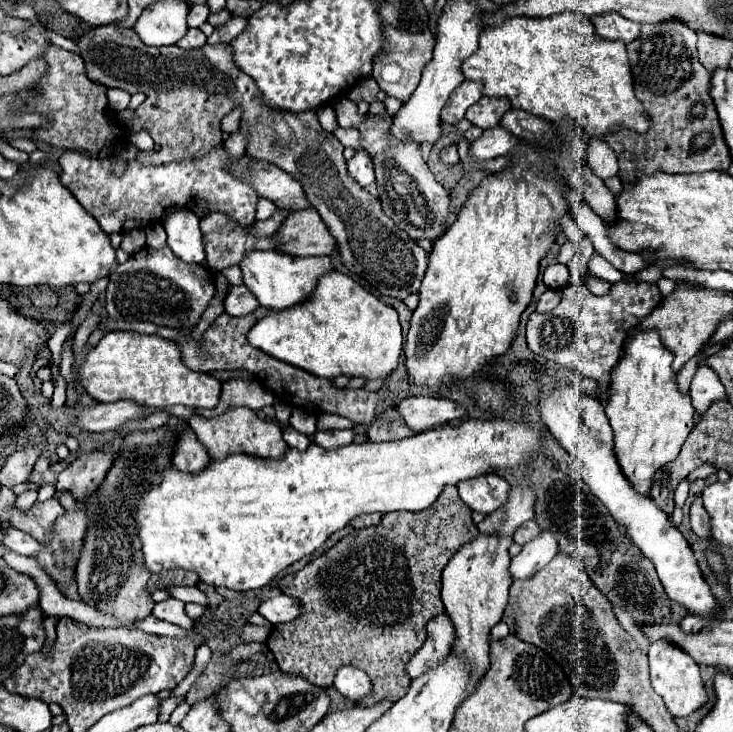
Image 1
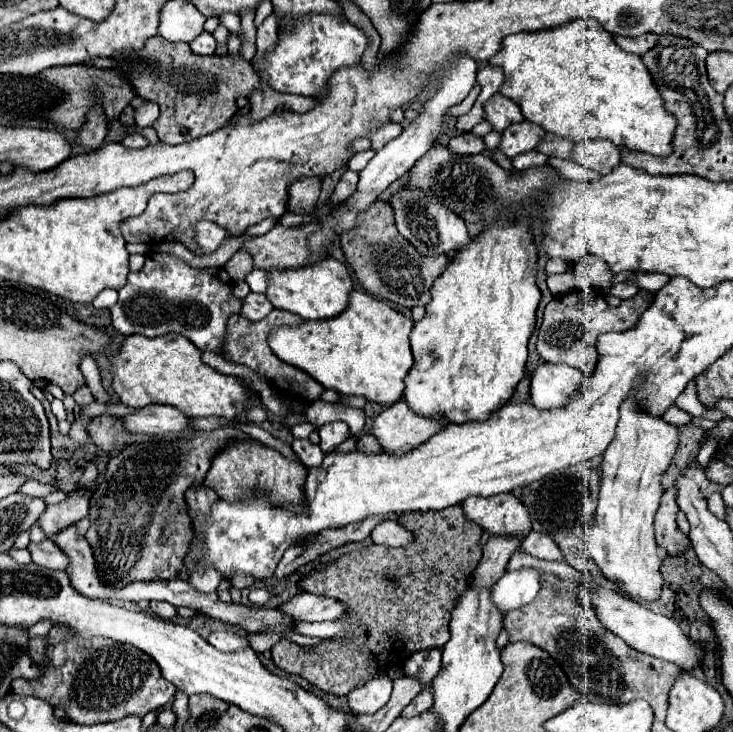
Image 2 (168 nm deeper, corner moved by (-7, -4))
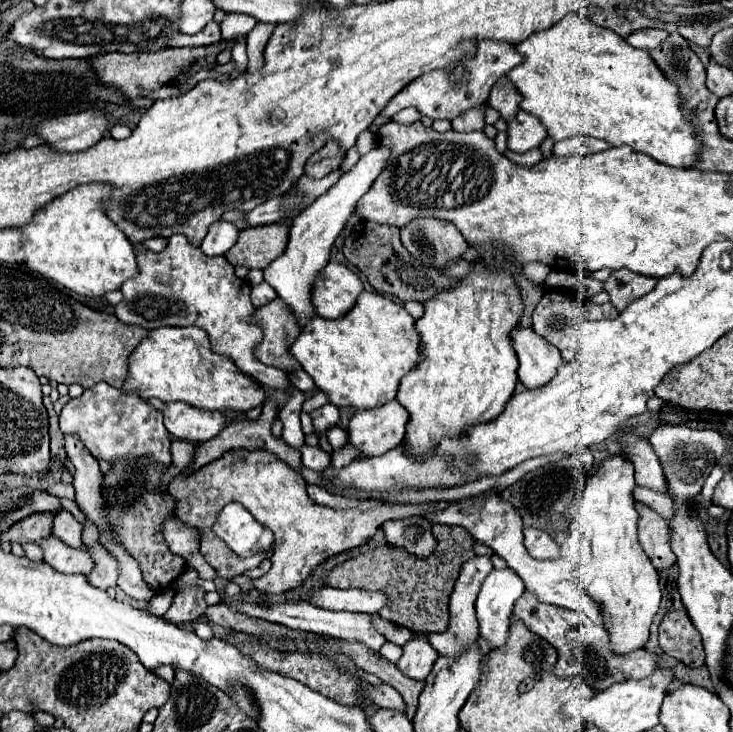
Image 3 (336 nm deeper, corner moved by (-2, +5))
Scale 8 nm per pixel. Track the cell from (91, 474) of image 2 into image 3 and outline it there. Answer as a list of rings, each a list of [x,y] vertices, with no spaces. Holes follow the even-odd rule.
[[[88,518],[82,531],[82,541],[85,545],[93,546],[99,542],[99,532],[96,526]]]

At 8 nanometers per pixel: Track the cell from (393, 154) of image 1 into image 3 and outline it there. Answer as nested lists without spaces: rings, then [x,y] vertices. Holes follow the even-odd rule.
[[[413,219],[401,229],[401,241],[411,255],[419,257],[429,267],[443,267],[447,261],[459,259],[469,247],[459,229],[453,223],[443,223],[443,219]]]

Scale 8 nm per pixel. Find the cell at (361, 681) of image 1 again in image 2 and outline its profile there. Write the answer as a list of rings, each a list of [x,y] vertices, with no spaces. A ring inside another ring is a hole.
[[[384,674],[380,678],[368,680],[364,686],[354,688],[348,694],[348,704],[354,714],[374,714],[388,704],[392,692],[392,680]]]

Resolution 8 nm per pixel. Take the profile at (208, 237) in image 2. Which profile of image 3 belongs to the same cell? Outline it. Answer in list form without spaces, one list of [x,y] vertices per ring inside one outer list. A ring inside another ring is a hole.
[[[219,219],[219,221],[211,223],[207,237],[201,243],[201,249],[207,255],[225,255],[237,241],[237,235],[239,235],[239,231],[233,227],[233,223]]]

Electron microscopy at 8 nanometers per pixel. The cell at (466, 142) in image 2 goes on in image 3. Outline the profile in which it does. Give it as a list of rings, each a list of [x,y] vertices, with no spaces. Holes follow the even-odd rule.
[[[475,107],[459,117],[455,117],[451,121],[451,127],[453,131],[465,131],[465,133],[471,133],[471,131],[479,131],[483,129],[485,125],[485,119],[483,119],[483,107]]]

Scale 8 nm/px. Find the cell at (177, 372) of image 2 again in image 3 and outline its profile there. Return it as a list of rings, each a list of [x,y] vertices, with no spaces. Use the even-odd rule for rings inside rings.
[[[159,327],[149,331],[149,335],[129,355],[129,375],[127,381],[123,383],[123,393],[137,393],[143,399],[157,397],[165,403],[183,401],[197,409],[207,409],[207,411],[221,411],[221,409],[249,411],[265,401],[263,387],[255,383],[255,379],[239,371],[239,367],[229,357],[213,353],[207,333],[199,327]]]

